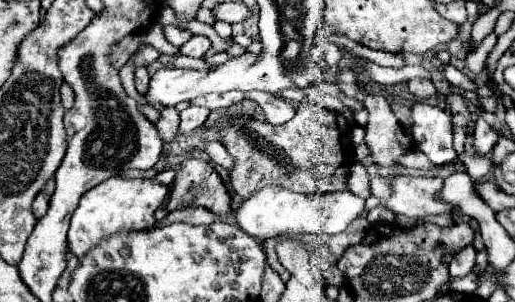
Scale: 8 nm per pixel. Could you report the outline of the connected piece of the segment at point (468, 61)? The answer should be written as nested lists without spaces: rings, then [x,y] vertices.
[[[492,32],[489,34],[479,45],[478,49],[468,53],[465,58],[465,66],[473,71],[473,74],[477,75],[480,70],[485,68],[485,62],[488,54],[494,48],[497,42],[497,35]]]

